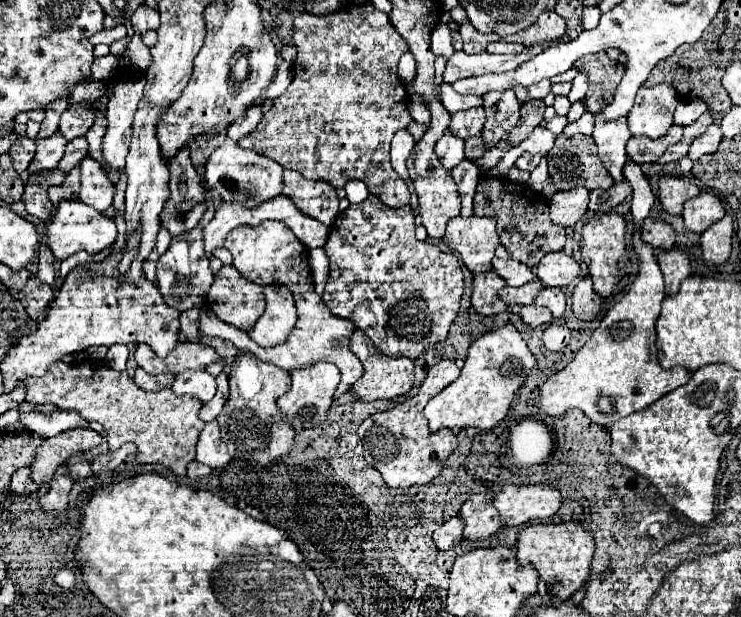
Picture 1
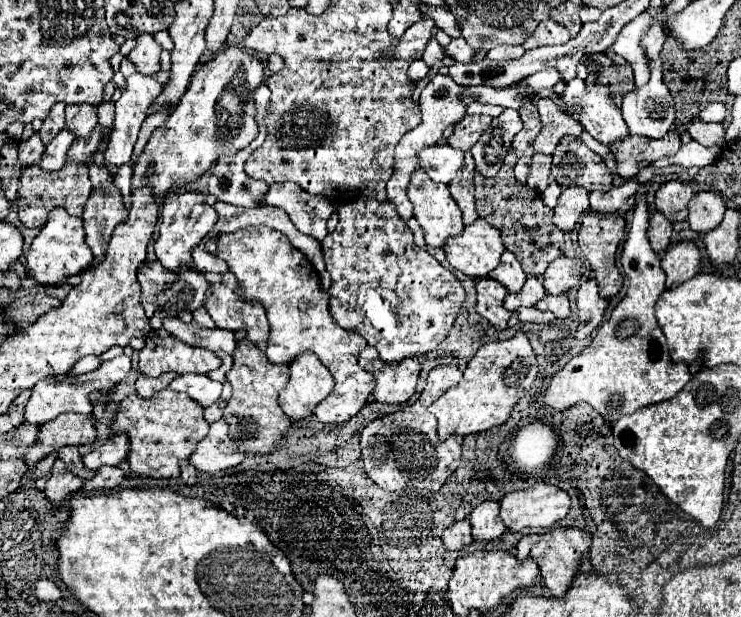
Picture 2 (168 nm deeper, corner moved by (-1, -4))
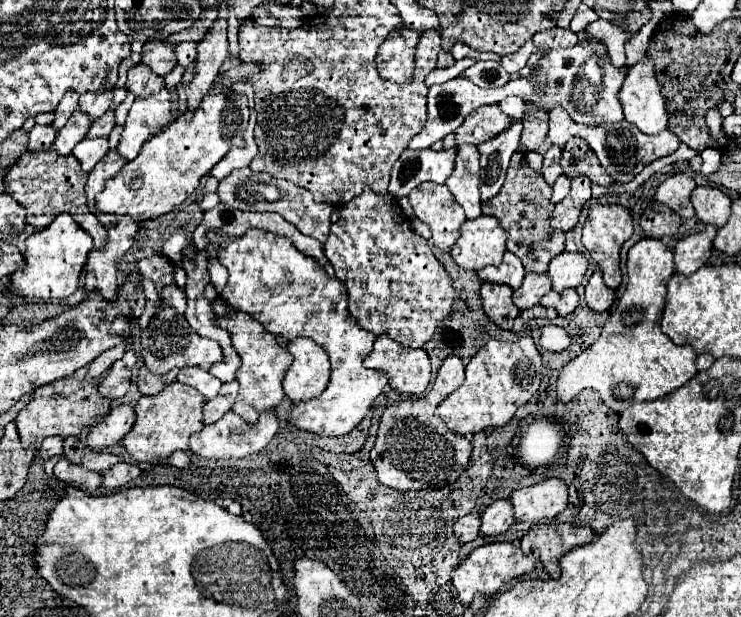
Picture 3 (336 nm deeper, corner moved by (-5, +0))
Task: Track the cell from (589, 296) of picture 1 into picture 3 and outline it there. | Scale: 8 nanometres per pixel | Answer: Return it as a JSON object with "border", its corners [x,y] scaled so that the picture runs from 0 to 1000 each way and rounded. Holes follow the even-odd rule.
{"border":[[[808,438],[800,441],[800,447],[795,451],[795,457],[789,464],[789,486],[792,486],[792,496],[800,506],[816,506],[816,502],[822,502],[825,493],[827,493],[827,486],[830,486],[830,473],[816,464]]]}

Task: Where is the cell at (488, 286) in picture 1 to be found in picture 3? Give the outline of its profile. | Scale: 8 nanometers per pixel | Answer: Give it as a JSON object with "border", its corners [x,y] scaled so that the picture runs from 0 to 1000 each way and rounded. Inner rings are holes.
{"border":[[[652,457],[649,464],[649,486],[655,509],[682,535],[690,535],[692,519],[700,509],[700,499],[690,489],[690,476],[692,470],[682,460]]]}

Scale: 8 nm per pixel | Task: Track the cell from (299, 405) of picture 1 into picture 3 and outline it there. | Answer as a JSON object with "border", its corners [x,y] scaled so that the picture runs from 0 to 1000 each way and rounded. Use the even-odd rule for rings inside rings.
{"border":[[[417,548],[390,554],[387,567],[395,574],[395,590],[385,606],[382,632],[395,655],[420,648],[444,622],[447,587],[441,571]]]}

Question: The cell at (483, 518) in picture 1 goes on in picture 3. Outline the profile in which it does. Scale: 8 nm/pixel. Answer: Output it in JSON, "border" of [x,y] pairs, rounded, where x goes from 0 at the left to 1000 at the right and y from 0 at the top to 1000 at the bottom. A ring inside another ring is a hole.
{"border":[[[665,810],[649,833],[649,862],[655,869],[671,869],[684,862],[692,849],[692,820],[687,810]]]}

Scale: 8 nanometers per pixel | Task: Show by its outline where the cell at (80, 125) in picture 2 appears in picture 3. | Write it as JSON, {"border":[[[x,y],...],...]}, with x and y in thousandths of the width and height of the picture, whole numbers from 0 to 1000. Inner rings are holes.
{"border":[[[150,149],[147,152],[112,152],[107,159],[107,178],[117,185],[123,194],[128,194],[144,182],[150,162],[152,162]]]}

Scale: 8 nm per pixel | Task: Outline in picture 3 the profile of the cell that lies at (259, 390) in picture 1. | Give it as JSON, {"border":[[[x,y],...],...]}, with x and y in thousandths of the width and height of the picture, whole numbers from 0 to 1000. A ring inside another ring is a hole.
{"border":[[[312,499],[304,515],[293,512],[293,525],[301,528],[304,535],[309,535],[314,564],[320,567],[320,574],[325,580],[325,596],[317,606],[317,613],[323,619],[323,639],[320,639],[312,665],[317,671],[323,671],[333,687],[341,690],[341,687],[347,687],[347,677],[352,674],[352,668],[371,665],[371,658],[382,648],[379,619],[395,587],[395,577],[371,554],[368,541],[363,541],[341,512],[336,512],[331,506],[317,506]]]}

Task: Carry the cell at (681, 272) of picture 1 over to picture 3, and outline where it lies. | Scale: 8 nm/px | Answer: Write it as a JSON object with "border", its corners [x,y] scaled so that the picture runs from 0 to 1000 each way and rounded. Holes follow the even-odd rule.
{"border":[[[957,366],[957,376],[941,376],[914,392],[908,405],[911,441],[919,447],[938,444],[960,415],[960,392],[965,379],[968,379],[968,370]]]}

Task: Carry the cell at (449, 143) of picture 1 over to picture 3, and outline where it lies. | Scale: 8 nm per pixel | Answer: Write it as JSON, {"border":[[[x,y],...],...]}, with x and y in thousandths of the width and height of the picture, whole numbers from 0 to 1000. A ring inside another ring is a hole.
{"border":[[[547,240],[538,253],[538,259],[528,272],[528,295],[525,295],[525,314],[533,321],[549,318],[560,301],[568,295],[590,295],[598,298],[606,282],[614,276],[614,256],[617,240],[606,243],[555,243]]]}

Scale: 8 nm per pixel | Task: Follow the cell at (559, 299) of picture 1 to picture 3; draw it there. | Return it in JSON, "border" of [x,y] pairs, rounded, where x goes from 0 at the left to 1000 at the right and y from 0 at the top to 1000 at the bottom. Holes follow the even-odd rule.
{"border":[[[762,470],[762,473],[738,473],[733,483],[730,483],[730,496],[744,496],[754,506],[754,512],[765,512],[771,509],[781,493],[781,480],[776,470]]]}

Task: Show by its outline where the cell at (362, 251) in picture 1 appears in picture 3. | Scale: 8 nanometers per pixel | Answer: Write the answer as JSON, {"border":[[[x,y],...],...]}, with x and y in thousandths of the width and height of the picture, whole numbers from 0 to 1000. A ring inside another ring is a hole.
{"border":[[[493,305],[490,314],[463,331],[457,340],[457,357],[447,363],[444,389],[436,395],[436,402],[441,421],[452,434],[452,447],[468,464],[471,509],[487,532],[503,538],[506,545],[522,541],[541,561],[571,564],[584,548],[584,538],[598,522],[598,515],[611,502],[614,470],[603,438],[584,415],[576,389],[555,373],[552,353],[547,353],[536,321],[528,314],[503,314],[503,308]]]}

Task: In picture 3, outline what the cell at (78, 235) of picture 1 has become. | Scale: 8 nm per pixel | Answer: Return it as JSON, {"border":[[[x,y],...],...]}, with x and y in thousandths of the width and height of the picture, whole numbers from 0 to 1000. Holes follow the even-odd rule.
{"border":[[[80,347],[63,370],[42,379],[36,386],[36,405],[34,405],[34,434],[23,438],[15,447],[12,470],[47,486],[74,489],[88,486],[96,480],[104,467],[107,444],[117,425],[117,412],[126,402],[123,382],[96,353],[96,347]]]}

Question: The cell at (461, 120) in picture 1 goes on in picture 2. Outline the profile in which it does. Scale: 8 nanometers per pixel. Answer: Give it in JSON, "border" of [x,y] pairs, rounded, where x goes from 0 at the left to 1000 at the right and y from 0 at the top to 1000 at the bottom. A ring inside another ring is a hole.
{"border":[[[628,188],[617,204],[606,227],[606,237],[614,243],[636,243],[641,230],[649,224],[649,217],[663,204],[663,188]]]}

